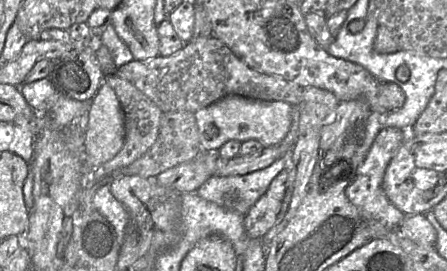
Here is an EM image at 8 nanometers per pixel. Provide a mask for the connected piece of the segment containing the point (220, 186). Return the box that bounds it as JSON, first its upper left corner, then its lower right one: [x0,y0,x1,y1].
[195,156,289,215]

